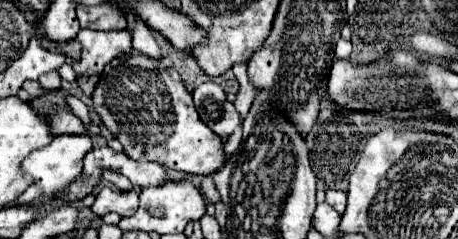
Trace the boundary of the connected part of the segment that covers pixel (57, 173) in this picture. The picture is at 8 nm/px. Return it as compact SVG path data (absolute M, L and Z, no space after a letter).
M62 135L54 137L54 141L42 149L34 149L22 163L22 169L34 177L34 185L40 185L44 195L38 203L48 203L54 199L58 191L64 191L80 173L82 173L82 157L92 149L92 139L88 135Z

